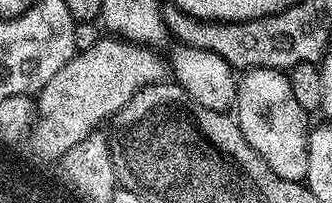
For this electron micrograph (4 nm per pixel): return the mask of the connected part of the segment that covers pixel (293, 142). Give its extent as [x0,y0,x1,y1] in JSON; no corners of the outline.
[235,69,311,182]

